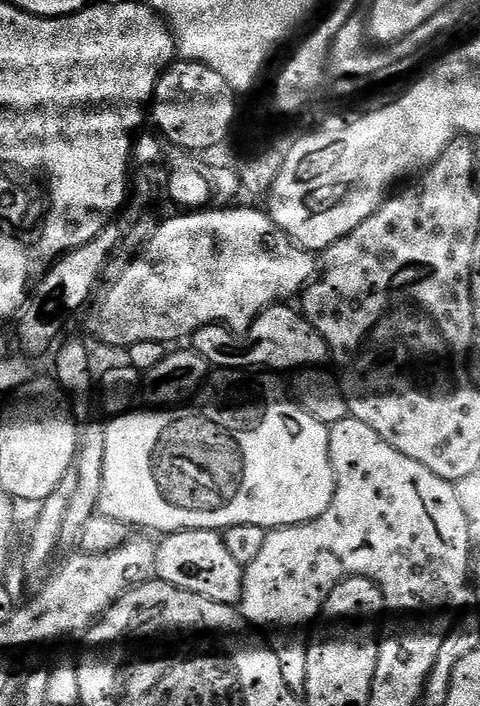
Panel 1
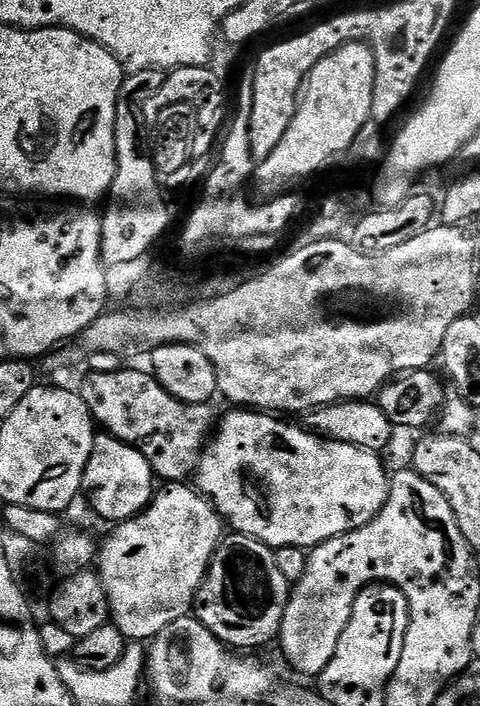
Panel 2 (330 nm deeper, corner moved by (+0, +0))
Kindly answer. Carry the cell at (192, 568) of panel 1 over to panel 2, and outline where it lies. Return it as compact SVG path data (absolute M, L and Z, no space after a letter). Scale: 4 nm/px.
M228 534L217 546L208 572L204 575L204 581L196 591L194 615L202 622L202 626L206 626L206 630L210 630L210 634L214 634L217 640L229 649L260 648L271 640L273 643L279 637L280 623L286 610L289 591L290 585L286 582L286 578L282 578L278 565L274 563L273 549L249 536Z

